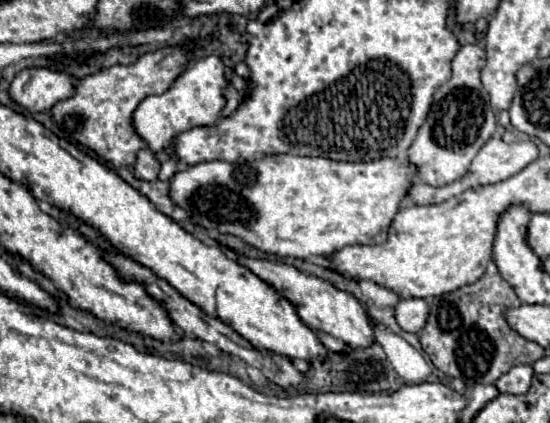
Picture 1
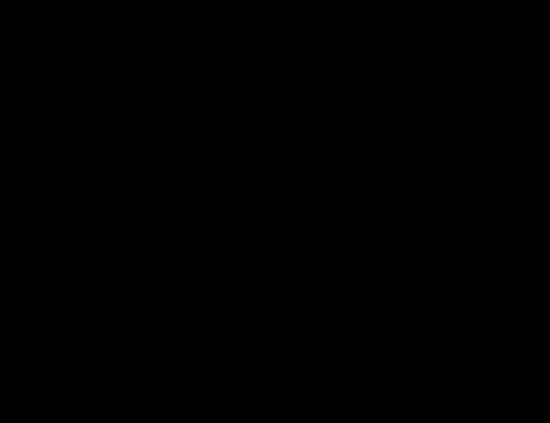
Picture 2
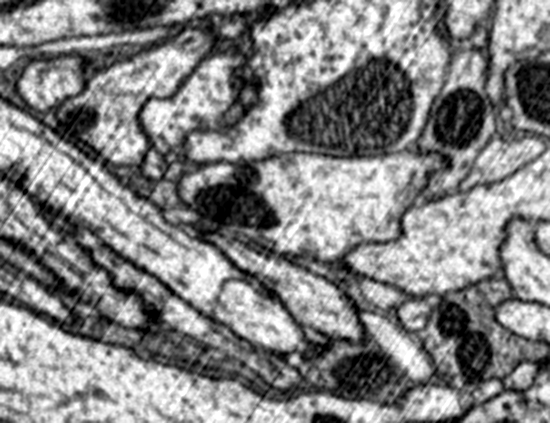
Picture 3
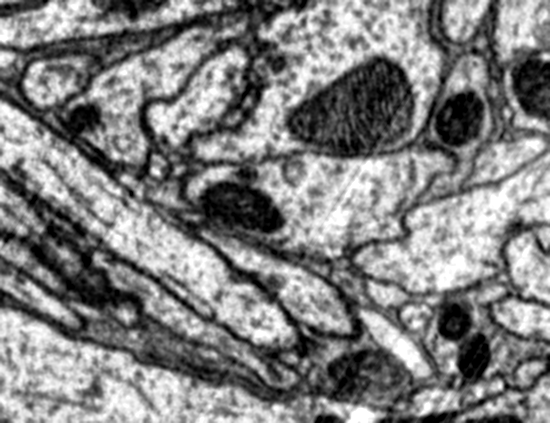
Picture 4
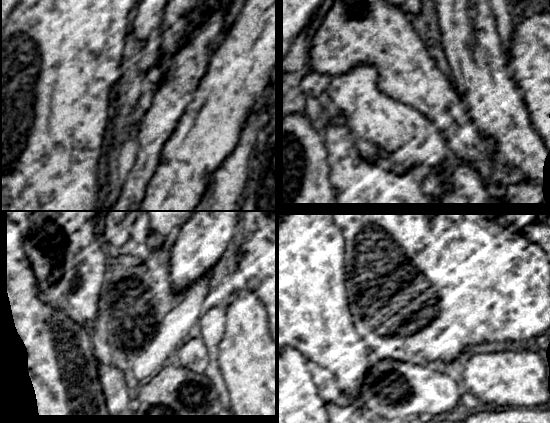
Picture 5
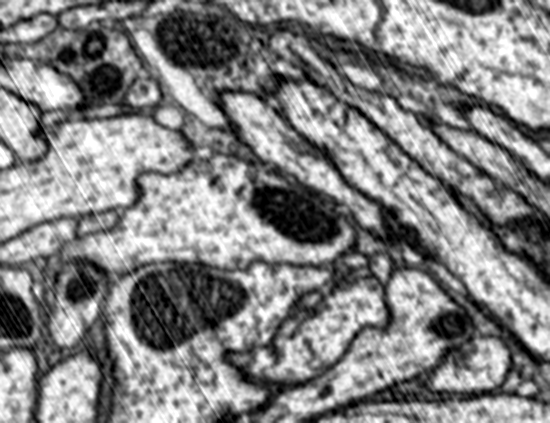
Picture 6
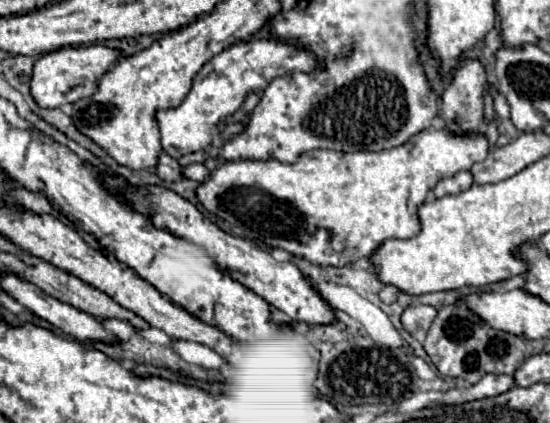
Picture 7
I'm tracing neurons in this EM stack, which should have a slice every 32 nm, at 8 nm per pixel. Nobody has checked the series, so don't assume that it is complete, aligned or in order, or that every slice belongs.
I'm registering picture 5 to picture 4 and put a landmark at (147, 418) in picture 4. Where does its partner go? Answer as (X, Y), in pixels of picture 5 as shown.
(56, 107)

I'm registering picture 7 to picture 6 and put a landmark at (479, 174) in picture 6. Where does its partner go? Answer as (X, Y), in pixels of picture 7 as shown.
(76, 268)

